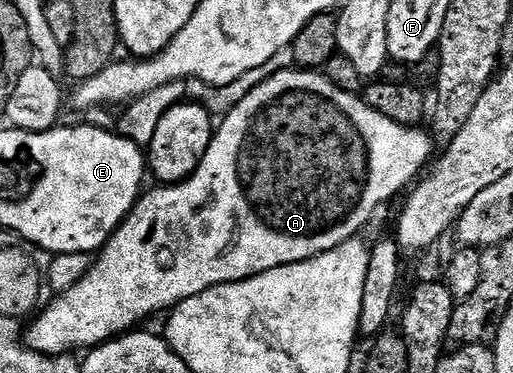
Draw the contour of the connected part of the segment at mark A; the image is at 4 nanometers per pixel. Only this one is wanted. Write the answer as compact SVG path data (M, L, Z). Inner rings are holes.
M289 69L270 75L264 83L259 84L248 96L238 101L236 107L219 120L212 143L206 149L198 169L190 178L183 179L180 183L157 186L157 191L152 191L149 195L148 192L141 194L133 205L132 212L120 224L120 228L100 248L86 277L82 277L82 281L78 281L78 285L74 285L70 290L59 292L52 297L56 299L50 300L48 308L44 312L41 310L31 320L33 323L28 327L27 350L37 351L39 355L55 357L98 347L110 339L131 332L137 325L143 324L140 322L147 315L156 315L164 310L167 312L177 303L182 303L206 289L223 283L237 283L266 273L270 269L278 269L282 265L313 259L316 255L342 245L348 239L357 238L361 234L360 230L371 221L372 214L383 203L390 202L404 186L407 188L429 166L428 158L432 155L432 143L428 140L427 133L420 130L424 129L419 126L404 127L401 123L395 123L390 117L382 117L382 113L378 113L369 103L364 102L359 94L351 95L338 89L319 70Z

